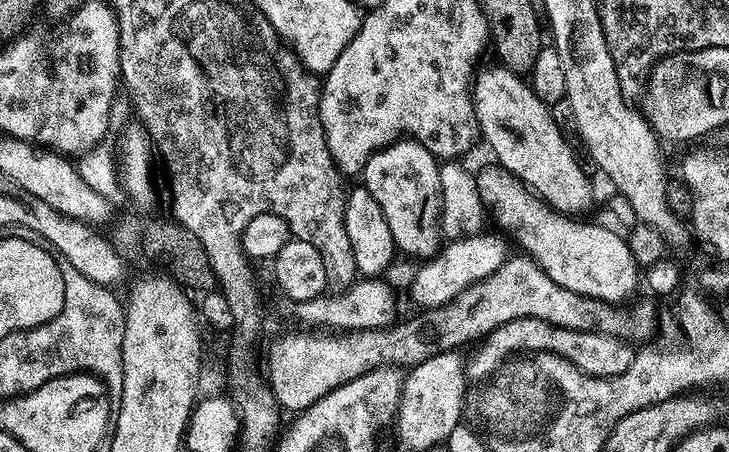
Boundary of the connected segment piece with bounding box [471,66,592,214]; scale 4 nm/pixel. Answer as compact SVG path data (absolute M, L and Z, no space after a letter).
M481 67L472 81L472 105L479 135L492 147L495 163L514 175L555 212L576 214L592 204L592 184L576 161L565 133L556 125L549 105L543 104L521 73L506 67Z

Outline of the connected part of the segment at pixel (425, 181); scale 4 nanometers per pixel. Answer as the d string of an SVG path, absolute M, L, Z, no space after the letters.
M401 138L394 144L387 144L384 148L379 148L375 154L366 162L362 173L363 187L370 190L370 194L374 194L374 202L378 202L378 206L382 206L382 214L386 214L386 223L390 226L390 234L394 234L394 242L397 249L401 253L406 252L410 256L420 256L419 258L428 258L437 251L441 245L440 232L442 233L442 201L440 198L440 164L437 157L430 154L430 150L426 150L426 146L422 146L417 140L411 138Z

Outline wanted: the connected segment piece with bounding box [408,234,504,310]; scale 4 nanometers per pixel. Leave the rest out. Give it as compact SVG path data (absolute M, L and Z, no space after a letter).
M470 234L465 238L456 238L453 244L447 244L431 258L425 259L424 264L416 272L408 292L417 304L417 309L427 310L441 307L458 298L467 287L482 282L490 274L494 274L499 267L500 257L504 255L504 244L500 243L500 234Z

